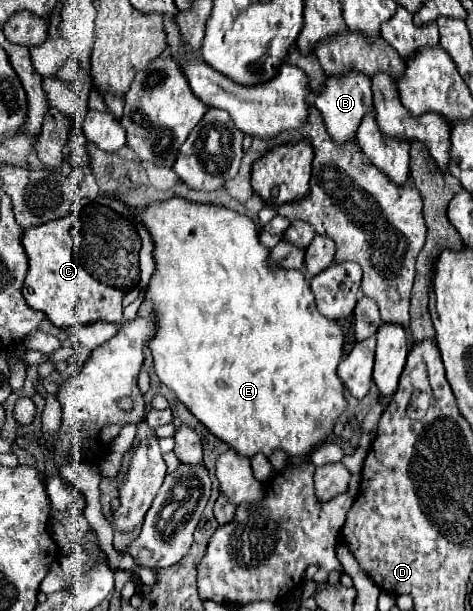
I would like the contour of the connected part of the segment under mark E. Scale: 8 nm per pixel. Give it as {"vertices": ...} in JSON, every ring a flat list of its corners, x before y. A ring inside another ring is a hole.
{"vertices":[[169,199,165,203,157,203,153,207,147,207,143,213,137,213,141,221,145,221,147,229,153,233,153,241,157,245,157,273,153,275,153,281,149,283,147,301,151,303,153,313,157,315,157,333,151,341,151,353,155,359,155,373,163,385,167,385,177,399,229,449,233,449,241,457,255,457,257,453,263,453,265,457,271,457,275,451,283,451,287,457,295,455,307,455,311,449,319,447,329,439,333,433,333,427,337,419,347,411,347,399,345,399,345,387,339,381,335,369,343,355,343,331,339,325,327,317,323,317,317,311,315,297,311,293,309,281,303,271,291,271,291,269,277,269,267,263,269,249,265,249,259,243,259,229,253,219,243,217,231,209,215,207,215,205,197,205,185,199]]}

